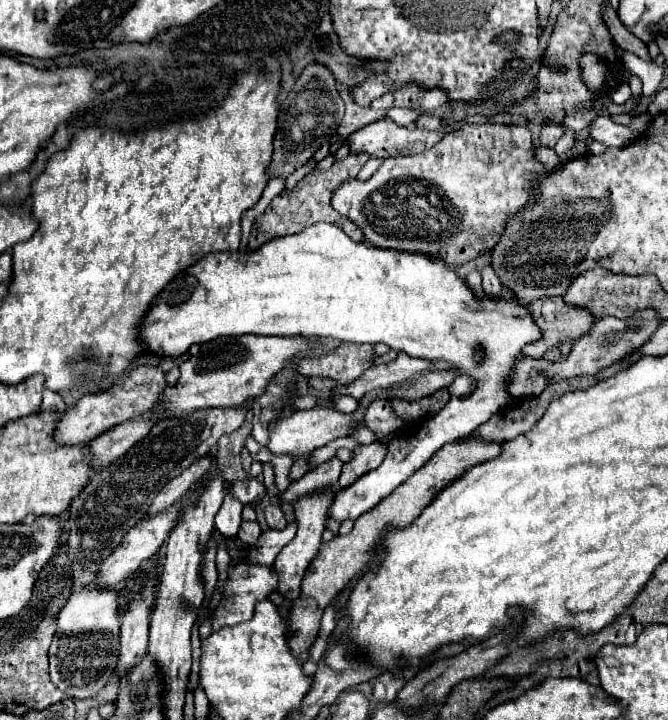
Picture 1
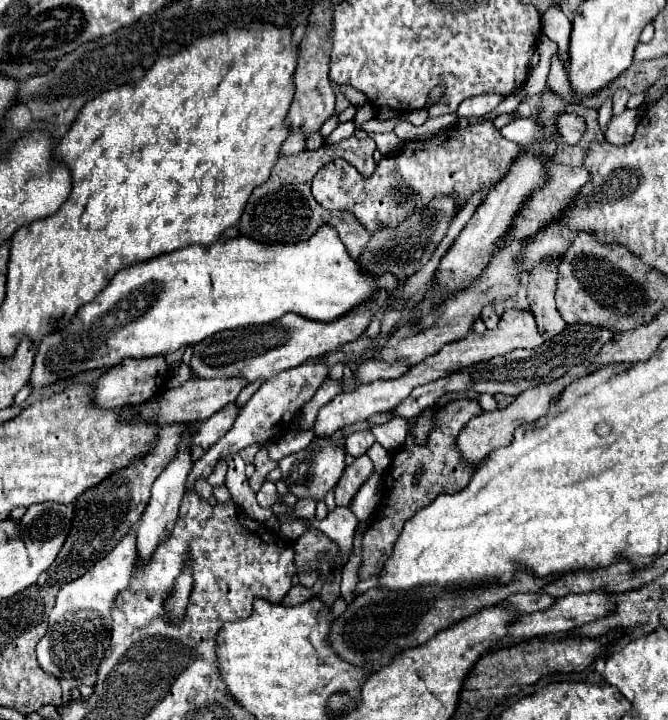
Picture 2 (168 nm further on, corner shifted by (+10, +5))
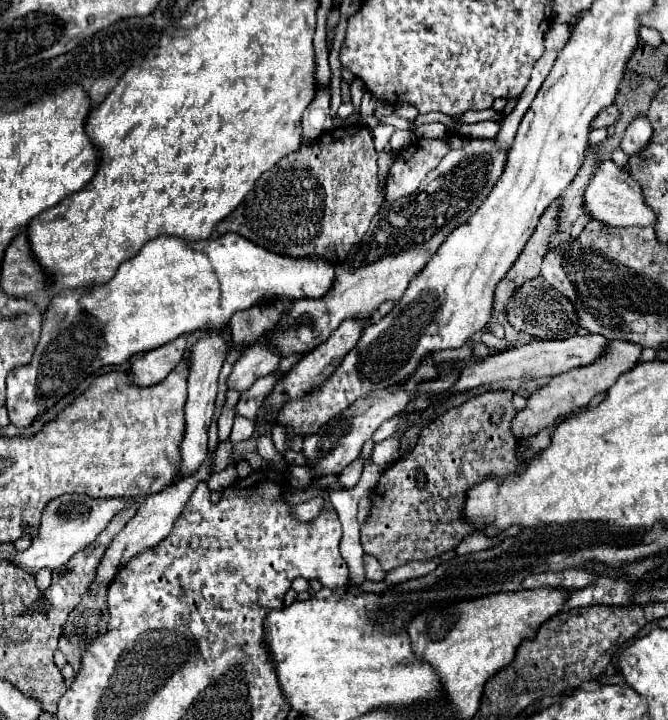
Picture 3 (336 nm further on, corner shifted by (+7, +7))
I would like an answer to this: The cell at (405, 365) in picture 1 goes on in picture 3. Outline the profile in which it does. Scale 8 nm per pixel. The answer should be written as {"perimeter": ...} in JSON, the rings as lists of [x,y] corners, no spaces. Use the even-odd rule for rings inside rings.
{"perimeter":[[[563,197],[555,199],[549,205],[549,209],[545,209],[535,233],[531,235],[531,241],[527,241],[523,253],[519,255],[519,259],[515,261],[515,265],[511,267],[507,277],[499,283],[499,289],[495,293],[495,311],[497,313],[503,313],[503,301],[507,301],[507,297],[511,297],[511,293],[515,293],[515,285],[519,285],[519,281],[529,281],[531,277],[539,277],[541,259],[547,253],[551,237],[557,233],[557,225],[559,225],[557,217],[559,217],[561,203],[563,203]]]}

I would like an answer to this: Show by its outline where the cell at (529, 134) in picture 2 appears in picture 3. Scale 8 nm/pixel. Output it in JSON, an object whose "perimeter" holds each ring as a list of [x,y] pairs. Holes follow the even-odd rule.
{"perimeter":[[[481,121],[471,125],[457,125],[451,133],[461,137],[495,137],[499,133],[499,127],[501,125],[495,121]]]}

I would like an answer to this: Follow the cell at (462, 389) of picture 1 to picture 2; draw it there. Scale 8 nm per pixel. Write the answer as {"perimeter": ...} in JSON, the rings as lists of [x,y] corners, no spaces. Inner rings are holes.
{"perimeter":[[[588,323],[568,325],[556,339],[546,341],[538,349],[516,349],[516,351],[512,351],[508,355],[494,357],[490,361],[470,365],[470,367],[466,367],[462,371],[456,371],[452,375],[446,375],[446,377],[440,377],[438,381],[432,381],[428,385],[420,385],[398,407],[394,407],[390,413],[392,413],[392,417],[404,417],[406,421],[410,421],[420,411],[424,411],[426,407],[434,405],[446,393],[476,391],[476,393],[488,393],[488,395],[504,393],[504,395],[514,395],[516,397],[516,395],[524,393],[530,387],[536,387],[536,385],[542,385],[542,383],[550,383],[552,379],[562,377],[574,365],[590,361],[600,351],[600,347],[604,343],[608,343],[614,335],[616,335],[614,331],[610,331],[608,327],[600,327],[600,325],[588,325]]]}

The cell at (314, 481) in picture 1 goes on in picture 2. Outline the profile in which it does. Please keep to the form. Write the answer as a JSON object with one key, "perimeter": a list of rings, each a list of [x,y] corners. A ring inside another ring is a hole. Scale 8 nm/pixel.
{"perimeter":[[[360,431],[360,433],[354,433],[350,435],[346,441],[344,441],[344,449],[348,455],[352,457],[360,457],[364,455],[374,443],[374,437],[368,433],[368,431]]]}

